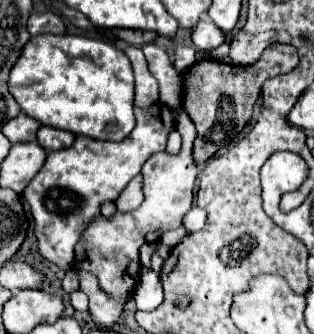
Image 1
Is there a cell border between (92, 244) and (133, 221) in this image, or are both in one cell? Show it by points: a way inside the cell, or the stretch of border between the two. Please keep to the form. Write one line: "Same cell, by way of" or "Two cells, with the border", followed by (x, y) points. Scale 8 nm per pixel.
Same cell, by way of (112, 237)

